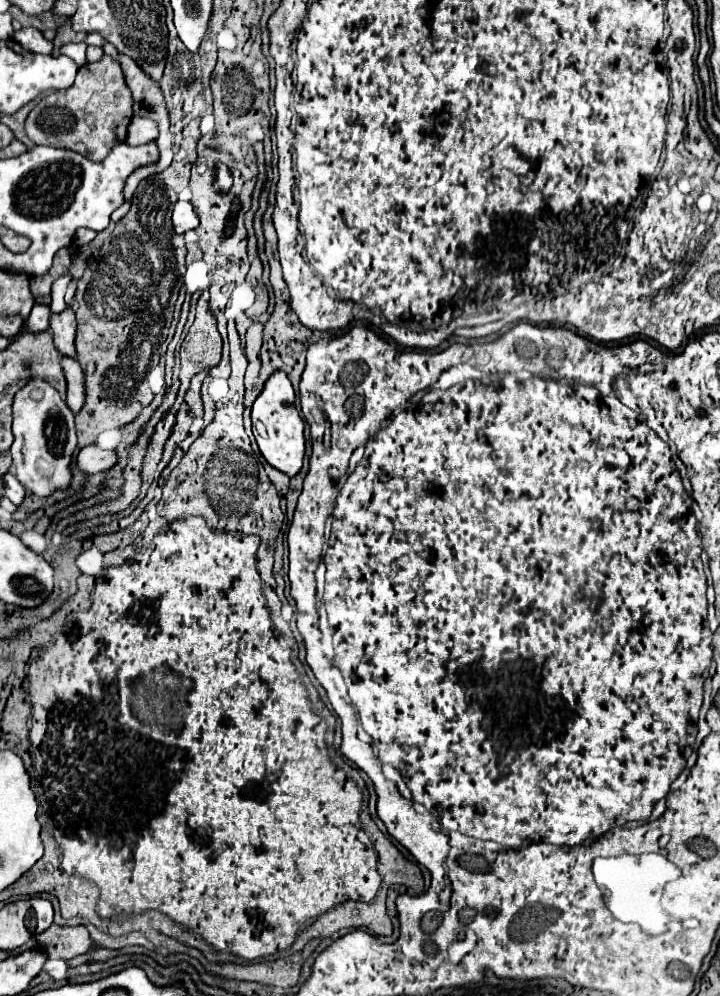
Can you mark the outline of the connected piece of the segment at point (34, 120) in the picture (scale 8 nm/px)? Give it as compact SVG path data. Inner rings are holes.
M104 54L102 60L92 62L92 64L88 62L86 66L82 66L78 70L78 76L76 76L76 82L72 88L58 90L52 96L42 98L38 102L38 106L26 118L26 134L36 144L74 150L74 152L80 152L82 156L90 158L92 162L102 162L114 146L118 146L126 140L126 128L128 128L130 120L132 120L132 98L128 94L128 88L122 82L120 64L112 56Z

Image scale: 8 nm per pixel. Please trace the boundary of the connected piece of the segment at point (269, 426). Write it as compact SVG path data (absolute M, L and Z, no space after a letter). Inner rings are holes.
M274 370L266 380L262 392L252 404L252 432L256 444L268 464L288 476L296 476L304 458L304 424L294 406L294 388L282 370Z

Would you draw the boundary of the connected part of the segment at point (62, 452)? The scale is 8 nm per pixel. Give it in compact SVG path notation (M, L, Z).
M28 380L14 396L12 404L12 434L14 444L10 448L12 464L14 464L14 476L20 480L20 484L34 492L36 496L50 496L58 488L66 488L70 484L70 462L76 448L76 430L74 430L74 412L66 406L66 402L60 398L60 394L44 380Z

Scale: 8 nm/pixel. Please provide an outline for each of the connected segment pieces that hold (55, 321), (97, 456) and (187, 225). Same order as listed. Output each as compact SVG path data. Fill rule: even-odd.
M66 308L60 314L52 314L50 318L50 334L54 338L56 348L64 356L76 356L74 352L74 330L76 330L76 318L72 308Z
M84 446L76 456L76 468L84 474L98 474L114 466L116 454L112 450L102 450L98 446Z
M176 202L174 204L174 212L172 212L172 224L174 224L174 232L176 234L184 234L188 230L194 230L198 226L198 218L194 214L194 208L190 202Z

